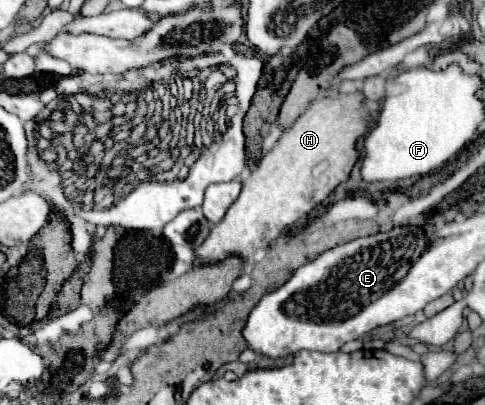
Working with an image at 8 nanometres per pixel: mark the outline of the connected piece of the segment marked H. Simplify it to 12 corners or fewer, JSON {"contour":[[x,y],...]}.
{"contour":[[314,102],[260,158],[196,264],[258,248],[348,180],[370,112]]}

